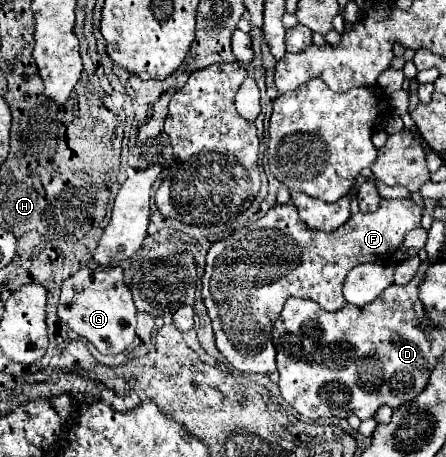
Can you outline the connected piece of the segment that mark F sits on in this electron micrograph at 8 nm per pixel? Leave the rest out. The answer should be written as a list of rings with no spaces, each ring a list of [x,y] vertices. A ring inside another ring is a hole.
[[[410,198],[382,200],[380,208],[372,214],[354,214],[350,220],[334,232],[322,232],[308,228],[292,204],[276,204],[262,218],[244,226],[242,230],[214,242],[206,254],[206,270],[202,276],[202,300],[212,320],[216,348],[222,356],[240,372],[262,372],[270,374],[276,370],[276,348],[270,338],[272,324],[280,318],[282,306],[290,296],[316,300],[324,310],[336,312],[346,300],[342,286],[346,274],[364,262],[384,264],[402,246],[406,232],[420,228],[420,206]]]

